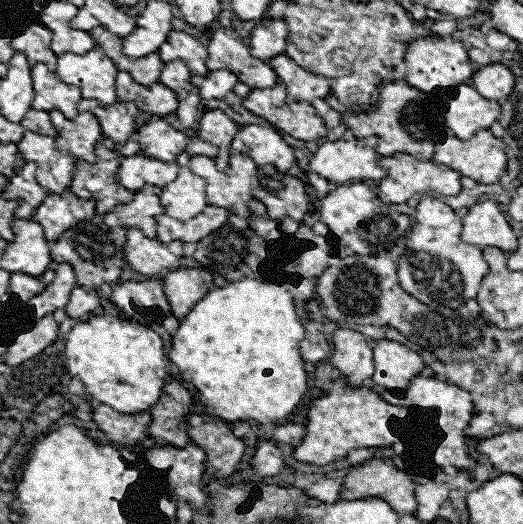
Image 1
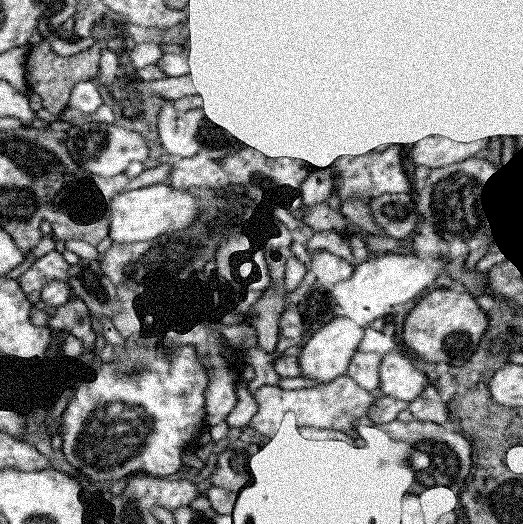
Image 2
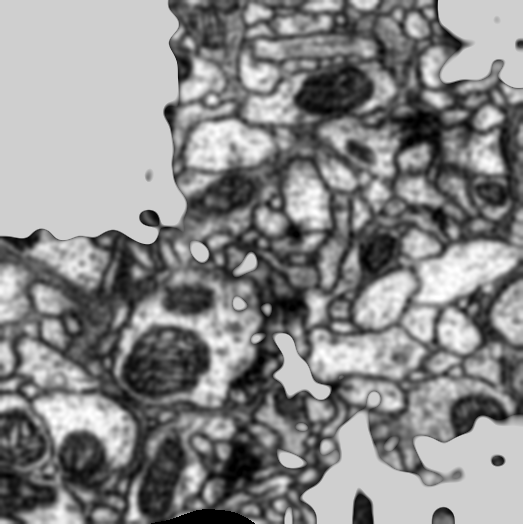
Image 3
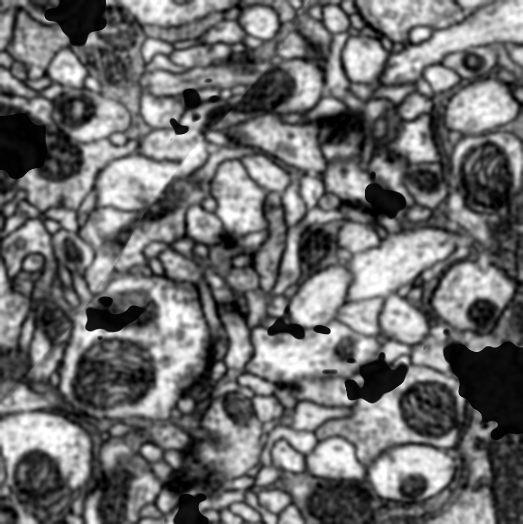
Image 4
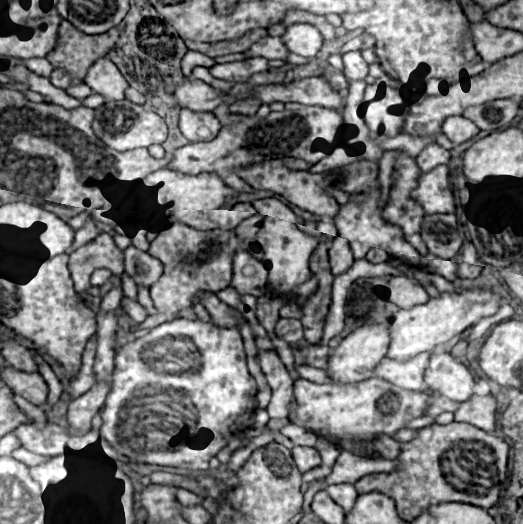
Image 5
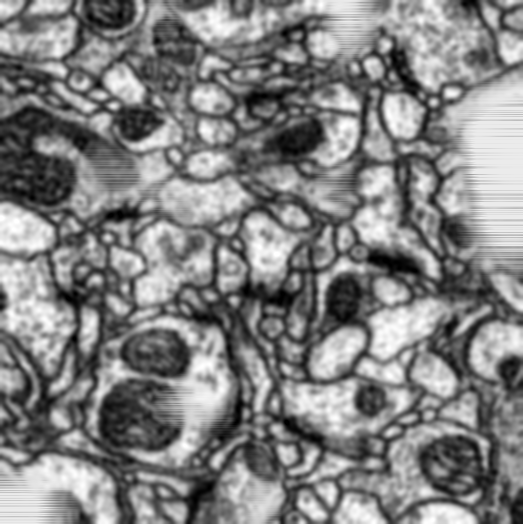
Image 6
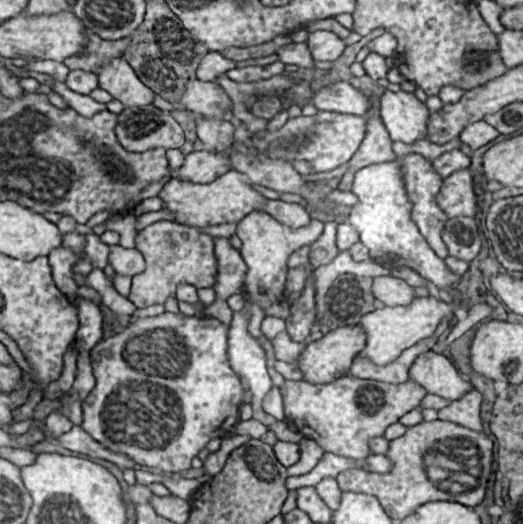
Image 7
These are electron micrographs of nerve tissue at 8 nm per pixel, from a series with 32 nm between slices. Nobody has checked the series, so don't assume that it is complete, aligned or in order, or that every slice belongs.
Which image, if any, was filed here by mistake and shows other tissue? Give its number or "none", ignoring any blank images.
1

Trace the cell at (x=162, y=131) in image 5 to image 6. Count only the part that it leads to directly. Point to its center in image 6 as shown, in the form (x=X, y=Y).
(x=141, y=129)

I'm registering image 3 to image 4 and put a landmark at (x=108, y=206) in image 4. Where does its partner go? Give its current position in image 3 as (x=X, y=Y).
(x=198, y=167)

